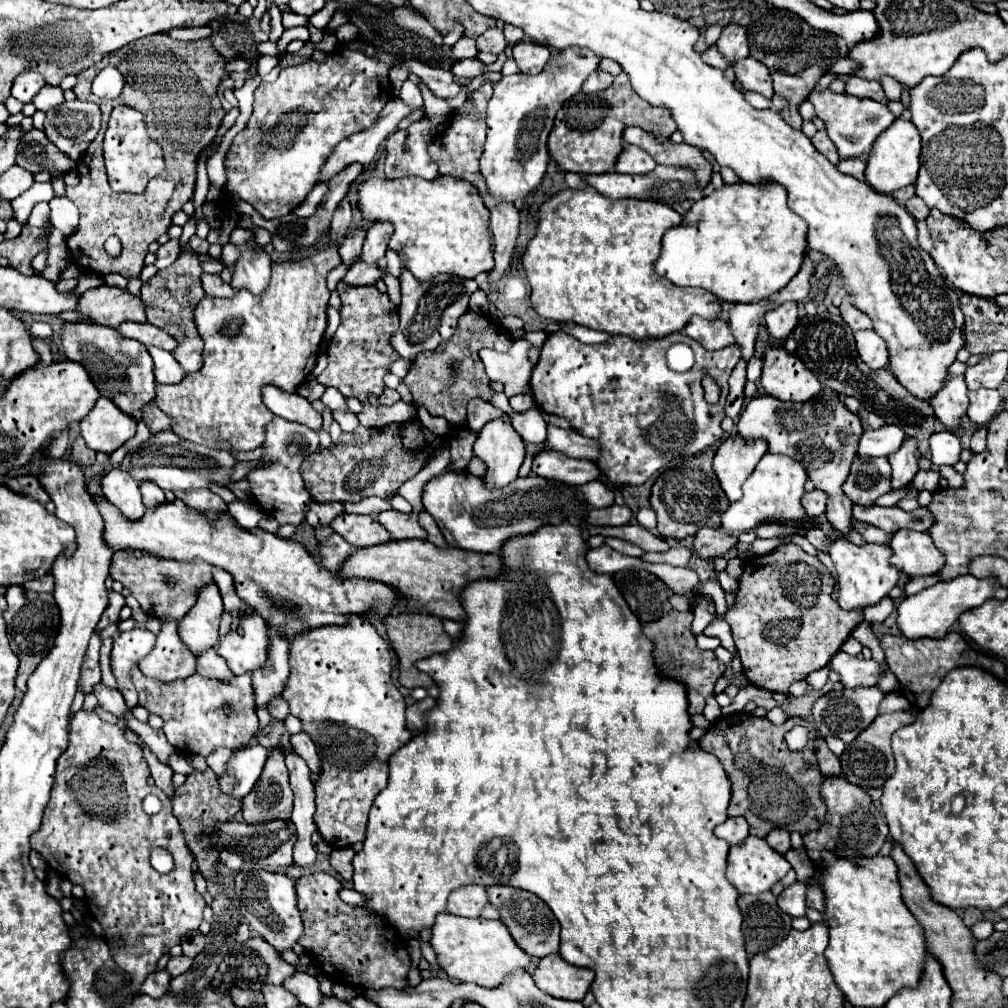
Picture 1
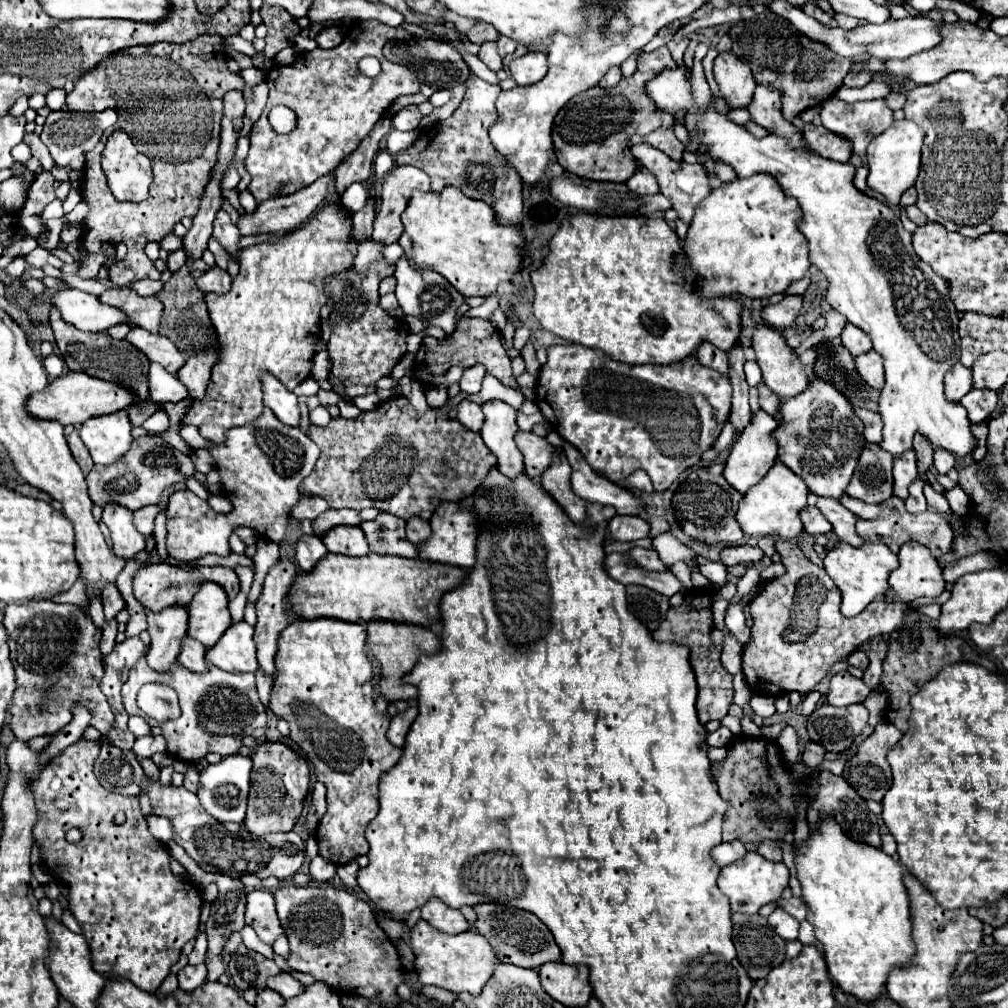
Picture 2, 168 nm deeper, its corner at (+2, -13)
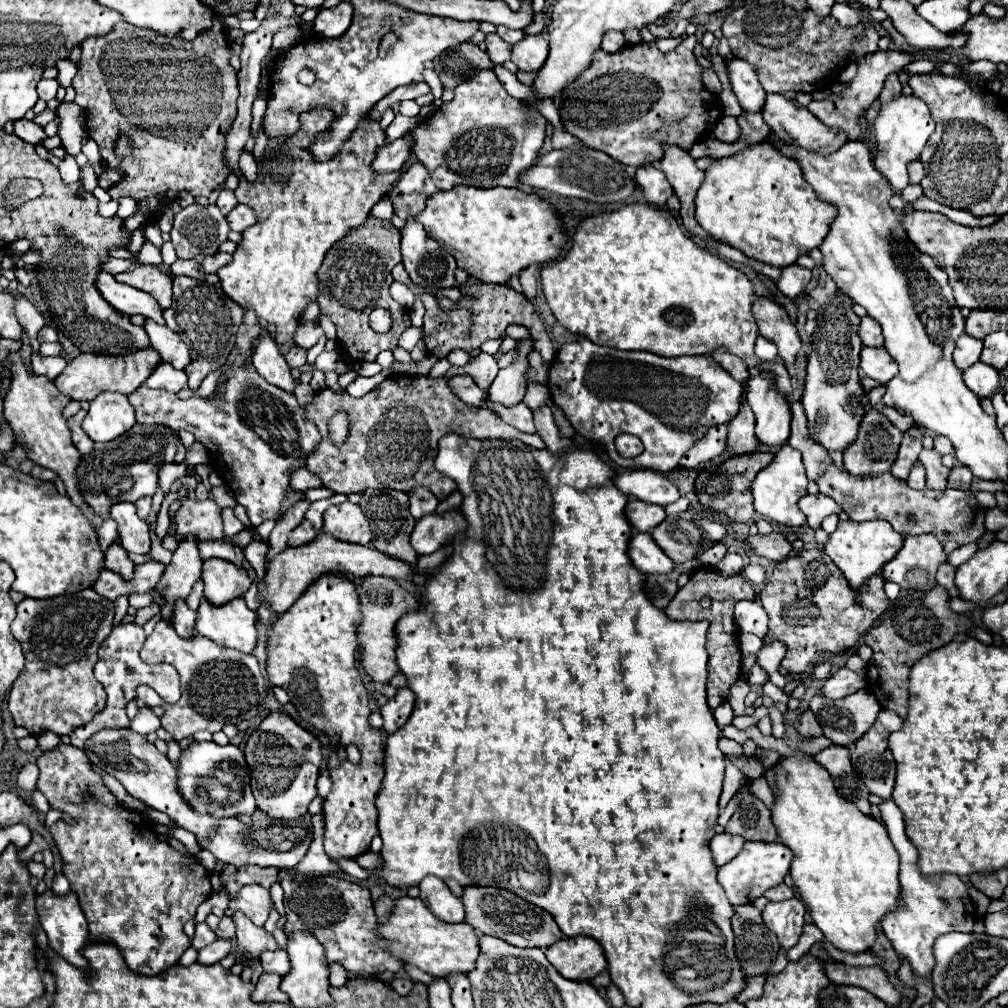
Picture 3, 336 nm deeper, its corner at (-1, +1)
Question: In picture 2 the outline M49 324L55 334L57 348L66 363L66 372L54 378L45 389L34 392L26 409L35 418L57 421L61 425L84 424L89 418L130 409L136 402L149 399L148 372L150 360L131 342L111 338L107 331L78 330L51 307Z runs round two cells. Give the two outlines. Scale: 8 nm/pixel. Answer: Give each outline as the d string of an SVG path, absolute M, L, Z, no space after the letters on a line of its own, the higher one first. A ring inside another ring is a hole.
M51 307L51 312L49 312L49 324L55 334L56 346L59 348L62 358L65 359L66 370L85 373L88 376L124 386L124 388L135 393L136 402L144 402L149 399L148 372L150 360L131 342L126 339L111 338L107 331L78 330L77 327L69 325L69 322L62 318L61 312L54 307Z
M66 370L61 376L52 379L45 389L30 395L26 402L26 409L35 418L76 426L76 424L84 424L89 418L120 412L124 409L129 410L133 403L136 403L135 393L124 386L85 373Z

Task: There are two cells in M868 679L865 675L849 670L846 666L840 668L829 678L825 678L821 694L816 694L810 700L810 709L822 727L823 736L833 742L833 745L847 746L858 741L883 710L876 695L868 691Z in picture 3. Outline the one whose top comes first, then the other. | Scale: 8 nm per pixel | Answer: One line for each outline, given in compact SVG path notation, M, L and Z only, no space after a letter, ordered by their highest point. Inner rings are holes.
M844 666L838 672L836 671L835 674L831 674L829 678L825 678L821 694L828 700L837 700L867 687L868 679L865 675L849 670Z
M867 688L837 700L828 700L823 697L823 694L816 694L810 700L809 705L808 709L812 711L818 724L822 727L823 736L831 740L833 745L845 747L858 741L872 727L879 712L883 710L876 695L873 695L873 692L868 691Z

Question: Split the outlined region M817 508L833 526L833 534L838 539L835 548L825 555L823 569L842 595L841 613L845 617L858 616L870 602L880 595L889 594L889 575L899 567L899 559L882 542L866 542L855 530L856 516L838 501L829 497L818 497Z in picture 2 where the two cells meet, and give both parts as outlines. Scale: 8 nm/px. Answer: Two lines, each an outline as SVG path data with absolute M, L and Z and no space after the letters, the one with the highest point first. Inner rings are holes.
M818 497L817 508L833 526L833 534L840 542L859 547L864 541L855 530L856 516L838 501L829 497Z
M838 541L836 545L825 555L822 568L841 591L841 613L845 617L858 616L875 597L889 594L889 575L899 567L900 562L897 555L882 542L864 541L863 545L855 547L847 542Z

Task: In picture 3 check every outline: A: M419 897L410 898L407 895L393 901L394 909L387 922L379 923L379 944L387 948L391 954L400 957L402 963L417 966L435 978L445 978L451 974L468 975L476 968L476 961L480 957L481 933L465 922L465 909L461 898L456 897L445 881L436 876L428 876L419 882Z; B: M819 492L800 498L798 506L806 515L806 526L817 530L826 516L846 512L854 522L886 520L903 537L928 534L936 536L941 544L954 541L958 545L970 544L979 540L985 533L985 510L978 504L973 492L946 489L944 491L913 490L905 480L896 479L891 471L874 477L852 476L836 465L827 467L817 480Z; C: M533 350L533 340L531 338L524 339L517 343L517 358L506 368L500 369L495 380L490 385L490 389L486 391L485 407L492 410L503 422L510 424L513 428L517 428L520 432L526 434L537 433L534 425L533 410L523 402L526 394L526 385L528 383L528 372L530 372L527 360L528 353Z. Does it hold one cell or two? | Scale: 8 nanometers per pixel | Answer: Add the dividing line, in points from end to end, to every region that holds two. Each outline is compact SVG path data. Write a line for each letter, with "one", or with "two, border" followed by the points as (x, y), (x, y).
A: two, border (419, 896), (419, 899), (443, 921), (452, 923), (464, 922)
B: two, border (820, 493), (831, 497), (843, 511)
C: two, border (487, 398), (493, 405), (506, 407), (514, 406), (520, 401), (522, 402)

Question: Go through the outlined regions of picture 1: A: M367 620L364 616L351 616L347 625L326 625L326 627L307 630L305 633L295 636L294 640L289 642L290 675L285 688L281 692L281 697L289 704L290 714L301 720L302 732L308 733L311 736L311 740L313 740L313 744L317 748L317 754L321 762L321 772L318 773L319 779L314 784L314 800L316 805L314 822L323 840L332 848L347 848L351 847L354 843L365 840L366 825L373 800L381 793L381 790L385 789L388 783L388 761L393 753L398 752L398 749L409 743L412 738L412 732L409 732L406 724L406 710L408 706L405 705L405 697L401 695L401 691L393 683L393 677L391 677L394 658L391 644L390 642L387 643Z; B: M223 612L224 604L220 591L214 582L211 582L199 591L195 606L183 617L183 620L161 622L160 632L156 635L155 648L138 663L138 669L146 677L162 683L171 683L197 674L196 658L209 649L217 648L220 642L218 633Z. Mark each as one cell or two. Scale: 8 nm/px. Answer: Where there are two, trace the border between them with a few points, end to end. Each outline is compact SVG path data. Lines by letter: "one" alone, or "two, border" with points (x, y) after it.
A: one
B: two, border (178, 622), (177, 634), (179, 640), (195, 658)

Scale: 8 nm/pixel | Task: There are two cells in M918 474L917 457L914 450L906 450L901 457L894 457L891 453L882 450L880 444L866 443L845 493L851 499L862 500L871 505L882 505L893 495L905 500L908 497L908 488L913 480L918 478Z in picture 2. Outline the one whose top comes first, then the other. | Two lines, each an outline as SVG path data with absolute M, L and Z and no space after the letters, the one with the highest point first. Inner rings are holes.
M866 443L845 493L851 499L871 505L882 505L893 496L894 456L882 450L880 444Z
M906 450L901 457L894 457L892 476L894 478L893 495L905 500L908 488L918 478L917 457L914 450Z

